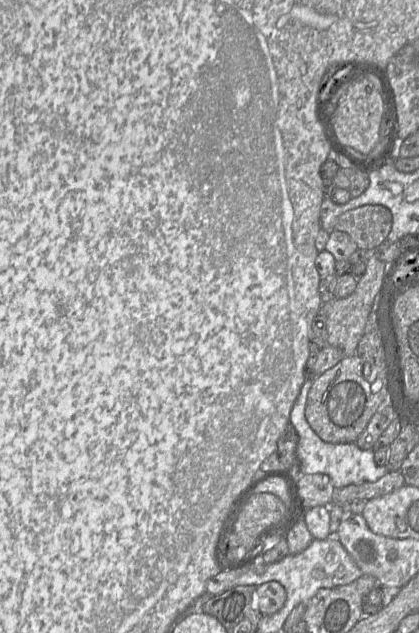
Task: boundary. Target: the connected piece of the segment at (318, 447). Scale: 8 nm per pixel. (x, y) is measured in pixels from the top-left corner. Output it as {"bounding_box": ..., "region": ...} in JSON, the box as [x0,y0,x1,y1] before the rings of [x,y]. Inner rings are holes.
{"bounding_box":[290,375,389,488],"region":[[[309,375],[303,384],[300,394],[294,403],[290,414],[290,425],[298,434],[297,457],[300,462],[302,474],[323,474],[326,475],[335,488],[342,488],[348,485],[371,483],[385,476],[389,471],[386,466],[379,466],[374,460],[373,450],[361,450],[356,443],[333,444],[323,441],[310,427],[305,417],[305,405],[308,392],[314,379],[318,376]]]}

